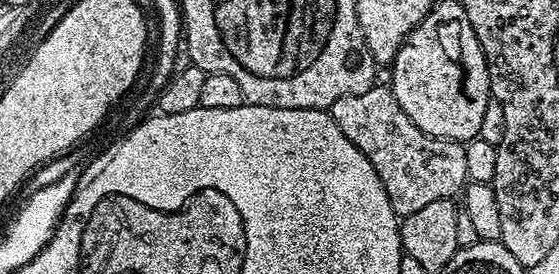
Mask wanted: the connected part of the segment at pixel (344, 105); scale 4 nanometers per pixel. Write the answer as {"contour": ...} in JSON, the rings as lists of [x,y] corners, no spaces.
{"contour":[[[375,86],[364,90],[364,94],[336,98],[328,111],[336,126],[344,130],[344,138],[348,138],[356,150],[363,152],[368,162],[372,162],[372,170],[380,174],[388,202],[392,202],[392,210],[399,218],[416,214],[416,210],[432,202],[457,197],[465,189],[468,183],[465,143],[424,134],[424,130],[420,130],[404,110],[400,110],[393,88]]]}

